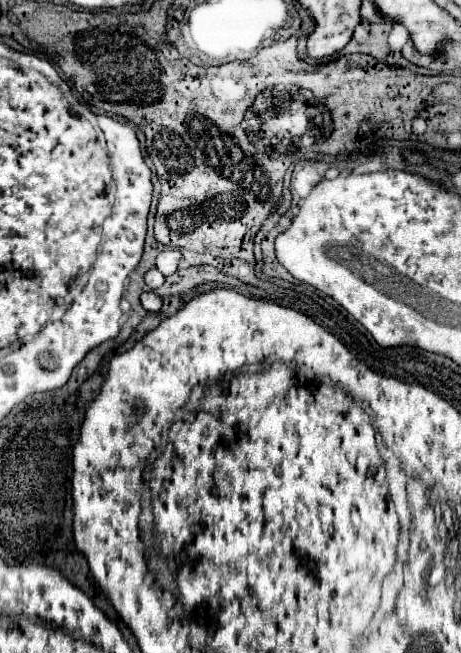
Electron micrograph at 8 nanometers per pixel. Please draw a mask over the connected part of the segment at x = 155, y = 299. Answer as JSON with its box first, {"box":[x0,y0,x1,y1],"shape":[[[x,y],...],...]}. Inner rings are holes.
{"box":[140,292,162,312],"shape":[[[144,292],[144,294],[140,296],[140,300],[142,300],[142,306],[144,306],[148,312],[158,312],[160,306],[162,306],[162,298],[160,298],[158,294],[154,294],[154,292]]]}

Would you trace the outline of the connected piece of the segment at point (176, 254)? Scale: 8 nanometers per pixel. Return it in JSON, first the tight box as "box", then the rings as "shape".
{"box":[156,250,182,276],"shape":[[[164,250],[164,252],[160,252],[158,258],[156,258],[156,268],[158,268],[164,276],[170,276],[170,274],[176,272],[180,258],[182,258],[182,252],[180,252],[180,250]]]}

